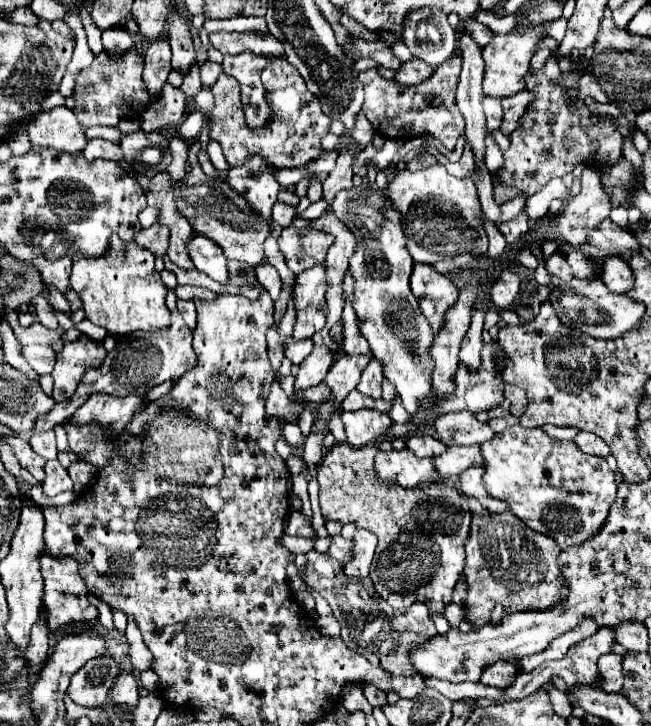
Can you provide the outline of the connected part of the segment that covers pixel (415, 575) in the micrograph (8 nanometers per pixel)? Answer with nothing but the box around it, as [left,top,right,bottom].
[316,443,472,605]

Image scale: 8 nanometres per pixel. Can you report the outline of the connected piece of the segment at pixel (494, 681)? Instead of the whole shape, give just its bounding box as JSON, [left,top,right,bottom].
[480,661,516,687]

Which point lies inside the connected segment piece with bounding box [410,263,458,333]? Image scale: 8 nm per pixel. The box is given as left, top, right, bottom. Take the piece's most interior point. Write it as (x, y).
(435, 292)

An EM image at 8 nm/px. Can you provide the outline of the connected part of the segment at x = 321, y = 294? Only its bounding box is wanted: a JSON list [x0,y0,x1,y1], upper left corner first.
[294,265,326,337]

